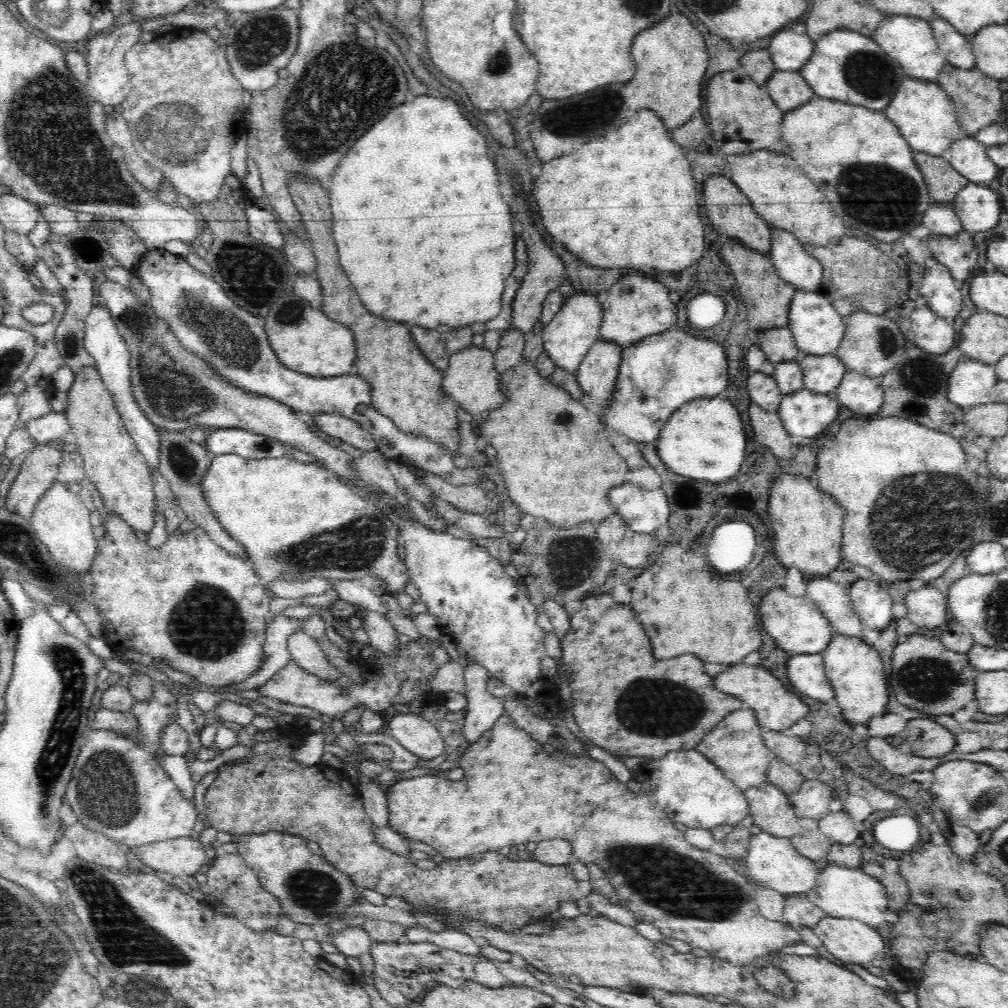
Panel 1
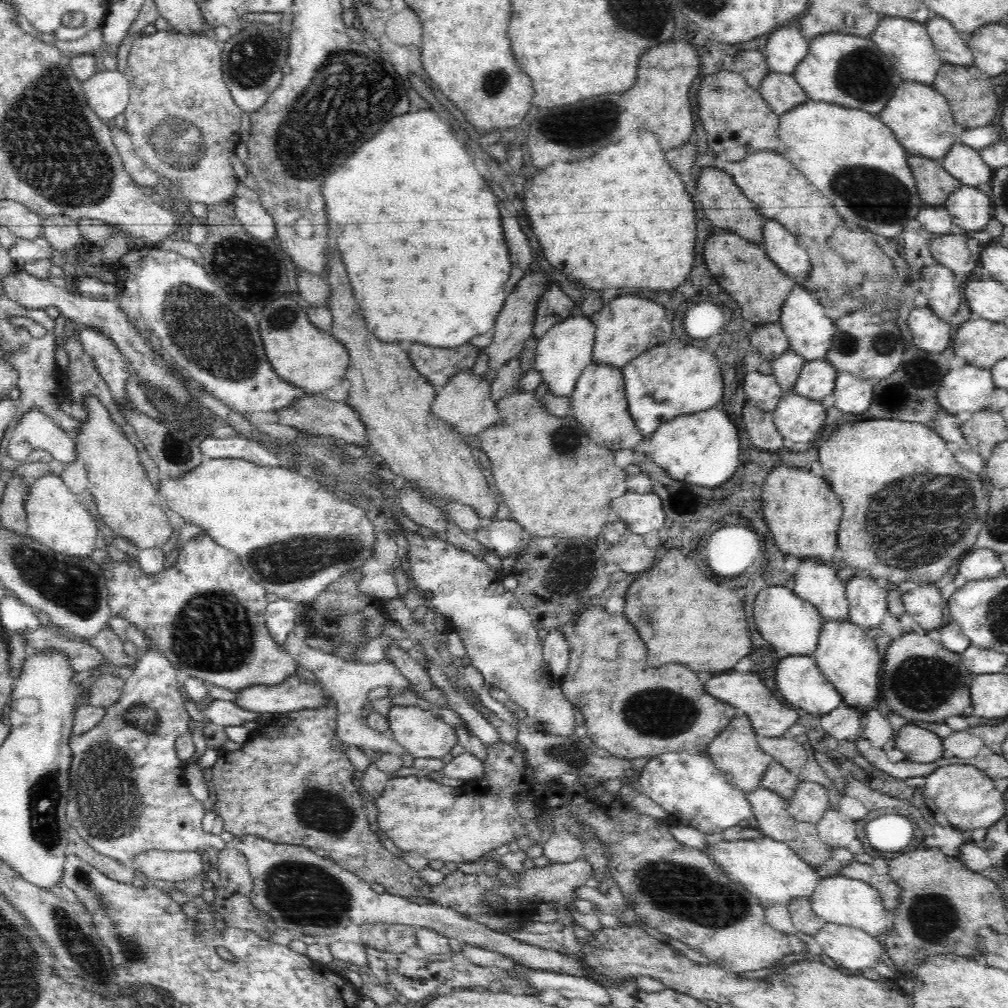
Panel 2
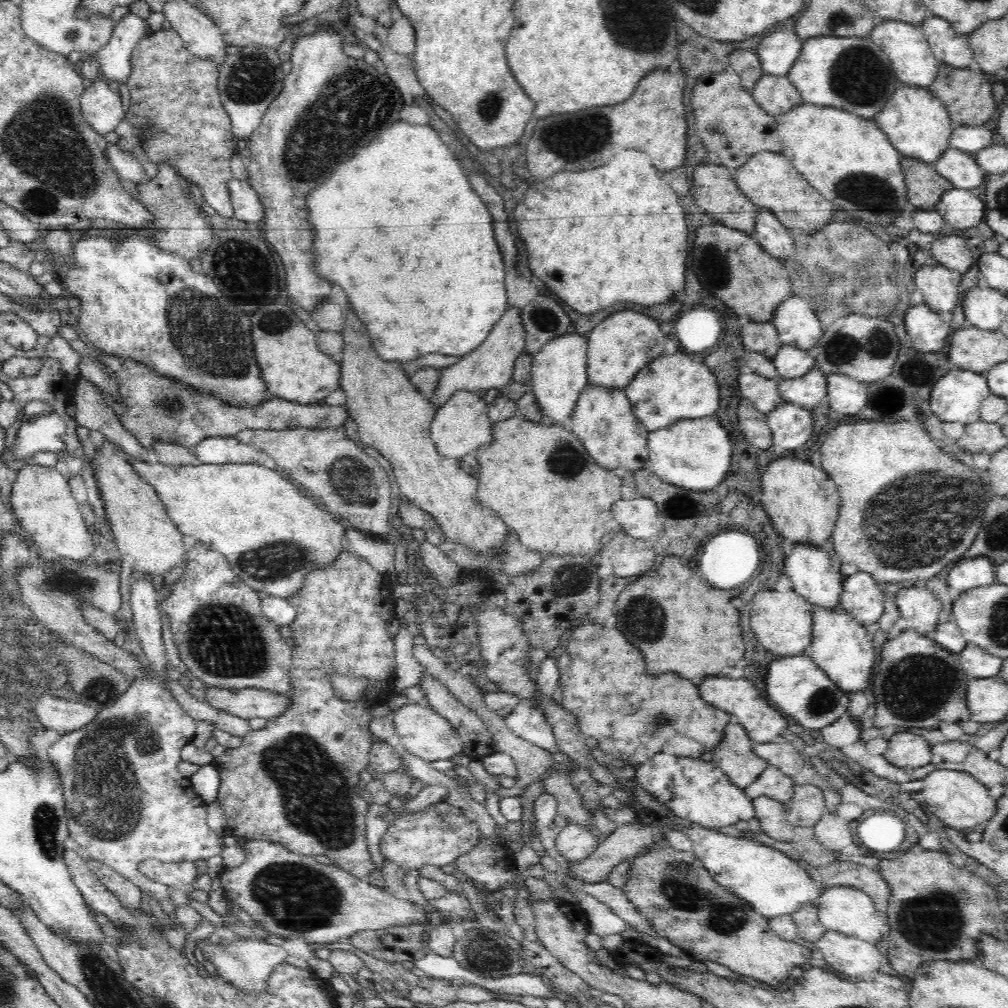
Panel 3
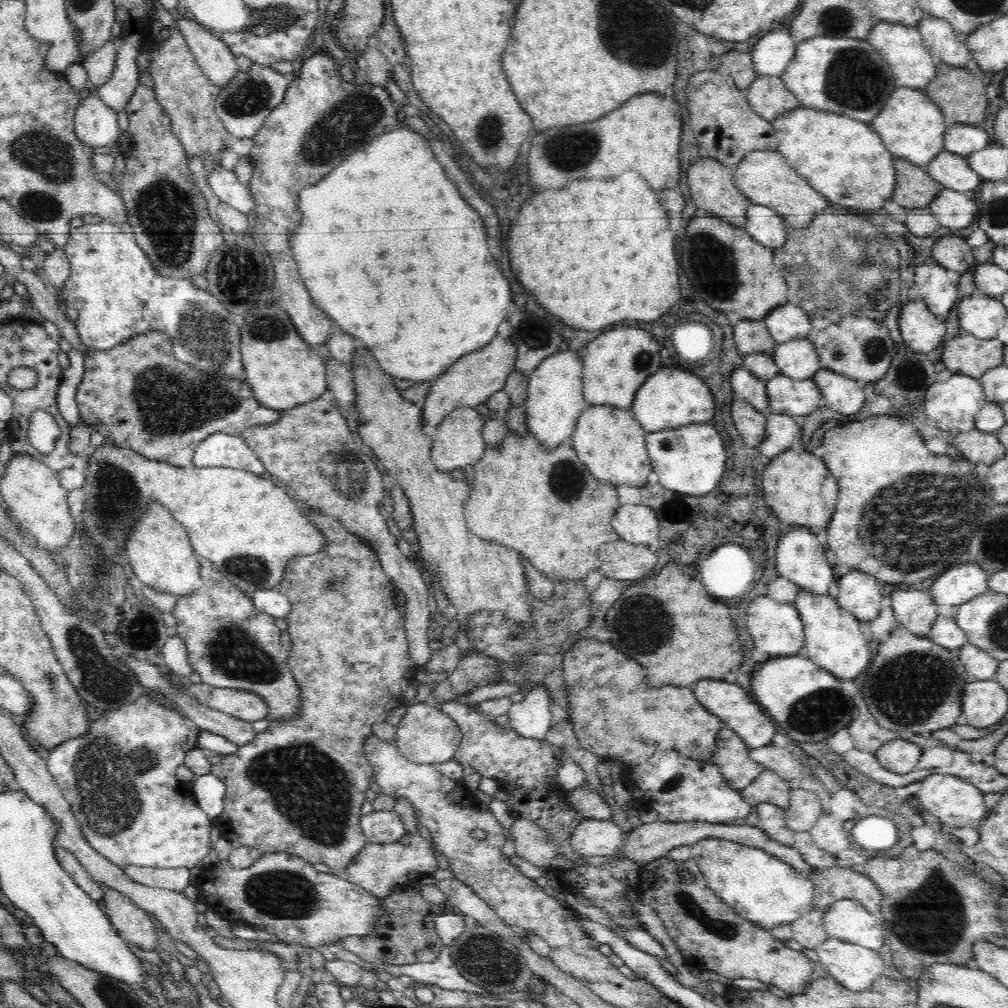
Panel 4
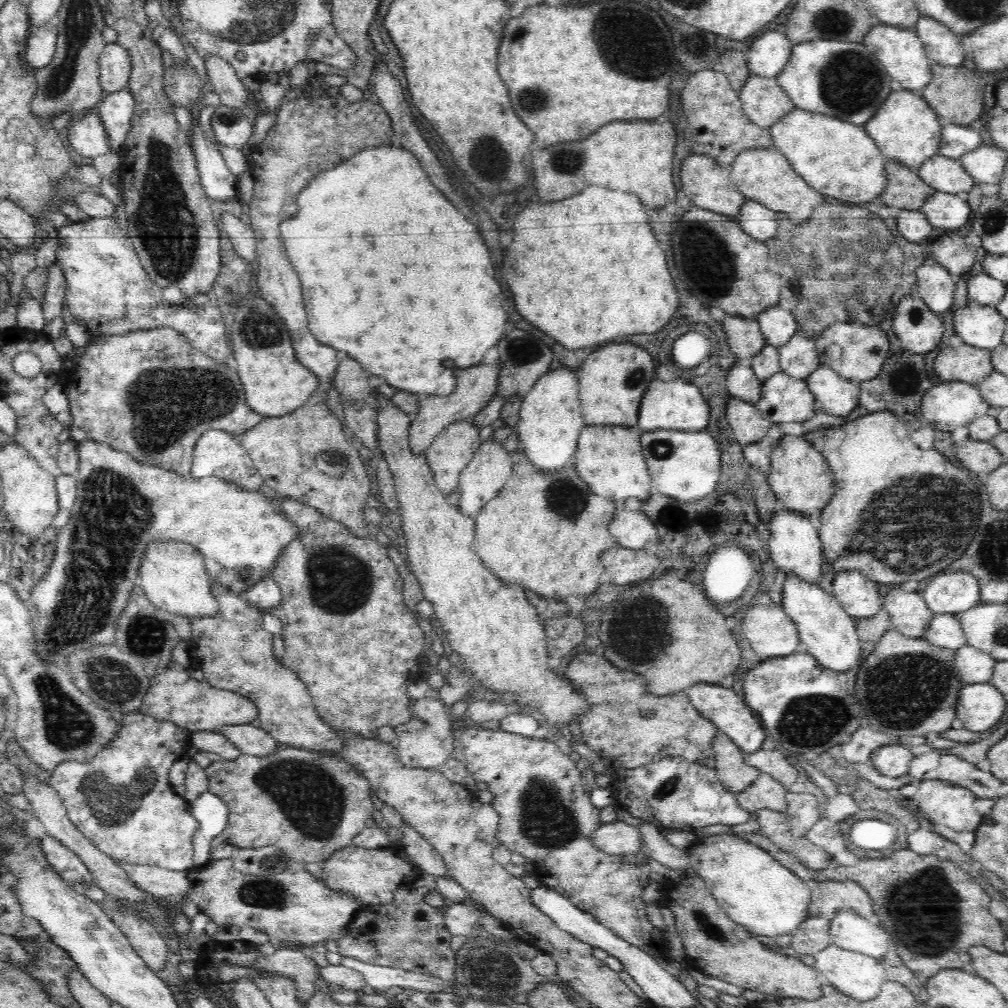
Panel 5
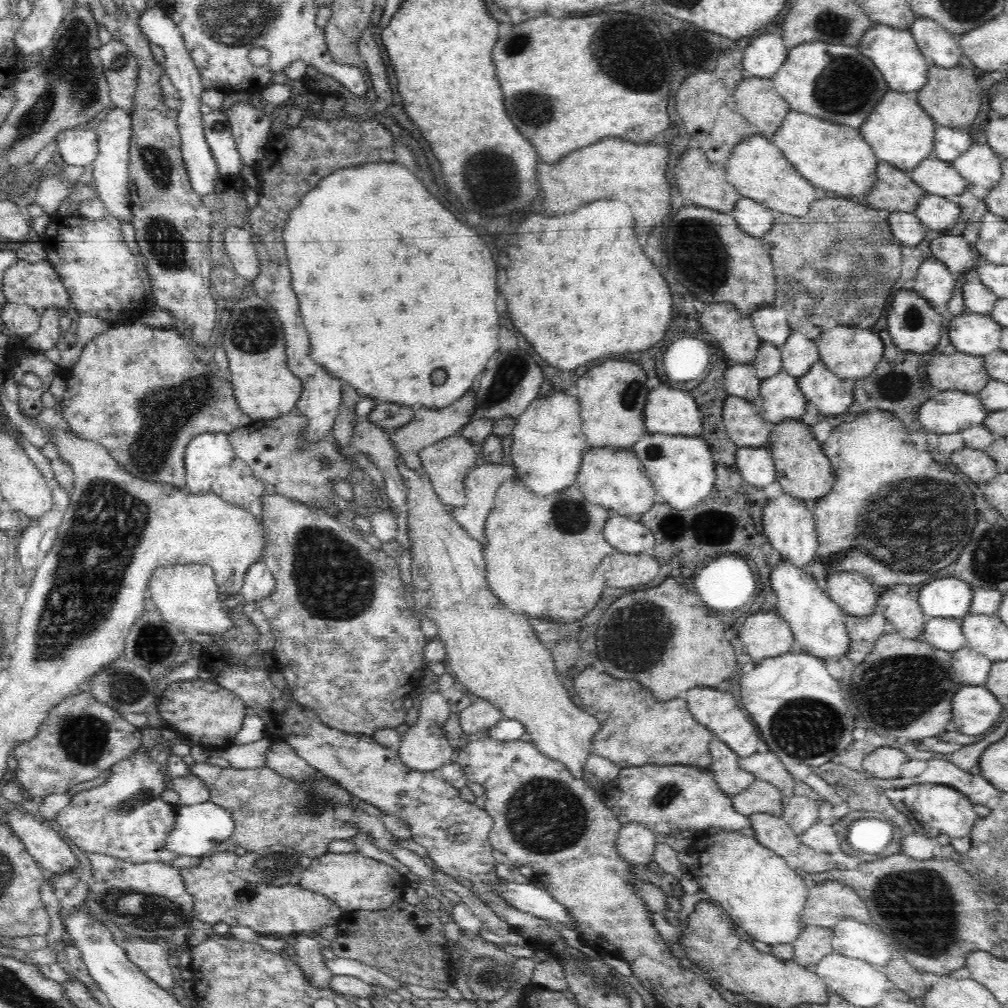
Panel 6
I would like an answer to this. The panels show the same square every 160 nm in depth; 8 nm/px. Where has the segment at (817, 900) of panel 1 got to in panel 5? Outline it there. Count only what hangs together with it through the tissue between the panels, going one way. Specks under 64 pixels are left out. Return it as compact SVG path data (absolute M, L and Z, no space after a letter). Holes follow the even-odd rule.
M842 908L830 921L831 942L846 950L882 958L888 950L888 934L849 908Z

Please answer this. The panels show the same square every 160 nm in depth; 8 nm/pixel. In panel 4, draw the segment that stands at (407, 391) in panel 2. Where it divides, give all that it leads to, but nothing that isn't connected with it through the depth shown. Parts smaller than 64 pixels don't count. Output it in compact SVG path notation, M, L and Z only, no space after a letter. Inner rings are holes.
M368 350L355 351L353 364L354 391L357 398L355 401L356 412L360 415L357 419L358 432L363 442L370 446L377 460L389 475L396 480L409 500L411 515L413 516L413 531L418 540L415 549L418 558L424 562L424 570L438 577L440 590L444 592L448 602L457 610L456 620L462 626L468 626L468 616L476 614L480 610L489 610L496 615L496 621L511 620L517 622L523 630L532 628L532 613L530 613L530 602L528 602L528 585L524 578L524 569L521 558L509 548L492 542L484 542L475 534L470 532L465 519L464 504L470 496L472 488L464 480L456 482L449 472L438 471L431 461L432 442L422 431L424 416L424 401L420 403L408 403L402 399L401 391L394 387L394 378L384 373L374 355Z

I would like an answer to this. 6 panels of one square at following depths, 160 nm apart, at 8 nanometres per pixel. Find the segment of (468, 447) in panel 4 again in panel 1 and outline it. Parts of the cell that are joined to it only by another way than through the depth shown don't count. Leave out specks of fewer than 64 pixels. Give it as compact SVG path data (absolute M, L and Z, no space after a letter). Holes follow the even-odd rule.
M472 346L470 349L458 351L450 360L449 368L444 373L442 392L460 409L476 416L483 411L496 411L504 407L505 395L501 376L496 373L495 355L484 348Z

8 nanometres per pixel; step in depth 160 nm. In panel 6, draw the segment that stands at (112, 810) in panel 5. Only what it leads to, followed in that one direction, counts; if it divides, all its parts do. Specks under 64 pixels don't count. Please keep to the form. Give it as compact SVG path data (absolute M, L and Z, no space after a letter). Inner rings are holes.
M143 745L130 756L130 758L126 758L126 760L120 760L118 764L114 764L108 772L111 773L109 779L99 787L88 789L85 791L80 791L75 794L69 804L65 806L62 811L56 816L55 821L60 825L60 828L66 833L68 839L72 841L77 847L80 848L81 851L86 851L94 854L104 854L106 856L112 856L118 859L128 860L132 863L142 863L142 862L173 862L180 855L176 855L176 853L170 853L170 851L166 851L164 849L164 842L168 840L168 836L170 836L170 832L172 832L172 828L174 828L174 824L176 824L176 806L170 805L168 803L164 803L160 794L164 792L165 787L165 776L161 773L162 766L158 764L156 761L152 760L149 755L149 752L145 752Z

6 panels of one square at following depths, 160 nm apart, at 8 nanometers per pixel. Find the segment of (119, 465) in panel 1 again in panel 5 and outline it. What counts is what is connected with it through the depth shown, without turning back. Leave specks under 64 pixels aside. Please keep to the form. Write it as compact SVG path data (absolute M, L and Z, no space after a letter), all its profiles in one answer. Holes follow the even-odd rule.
M150 542L139 568L138 583L156 608L182 617L216 617L219 603L211 588L205 558L187 542Z

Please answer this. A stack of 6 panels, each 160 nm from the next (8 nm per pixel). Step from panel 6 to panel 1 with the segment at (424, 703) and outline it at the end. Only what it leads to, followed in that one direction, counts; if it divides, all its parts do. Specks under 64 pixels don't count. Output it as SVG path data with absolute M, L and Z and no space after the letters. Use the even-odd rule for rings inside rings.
M406 709L394 715L389 721L389 735L418 758L429 760L447 751L435 722L425 720L421 715Z

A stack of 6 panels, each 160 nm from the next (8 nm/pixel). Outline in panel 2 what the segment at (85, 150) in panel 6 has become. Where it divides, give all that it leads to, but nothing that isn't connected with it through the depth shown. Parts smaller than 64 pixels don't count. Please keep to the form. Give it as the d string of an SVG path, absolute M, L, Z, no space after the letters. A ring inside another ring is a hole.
M116 69L96 72L83 81L82 88L88 106L104 121L114 120L128 106L128 79Z

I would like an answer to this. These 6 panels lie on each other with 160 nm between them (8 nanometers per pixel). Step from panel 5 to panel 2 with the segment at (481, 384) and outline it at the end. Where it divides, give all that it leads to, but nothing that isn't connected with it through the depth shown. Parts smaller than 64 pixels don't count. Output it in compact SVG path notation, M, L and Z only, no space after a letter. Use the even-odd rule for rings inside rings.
M540 270L529 271L522 279L518 281L515 289L507 295L504 306L500 309L493 326L492 342L484 347L481 351L488 356L488 367L492 370L500 371L508 362L515 360L523 352L525 344L533 337L533 326L535 319L535 310L538 299L547 289L550 281Z

